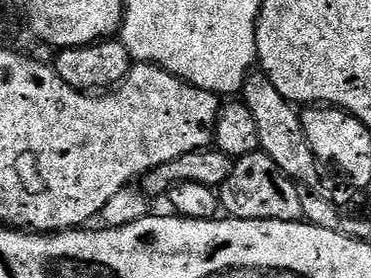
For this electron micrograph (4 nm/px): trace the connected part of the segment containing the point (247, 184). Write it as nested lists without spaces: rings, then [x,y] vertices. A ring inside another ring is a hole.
[[[262,150],[234,159],[229,180],[218,187],[219,204],[224,215],[241,220],[281,220],[297,222],[303,218],[300,187]]]

